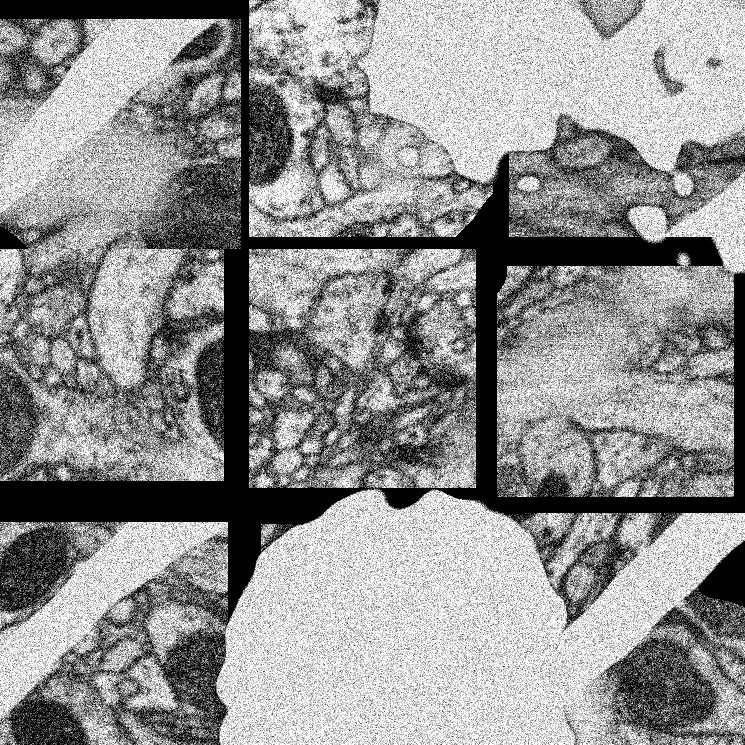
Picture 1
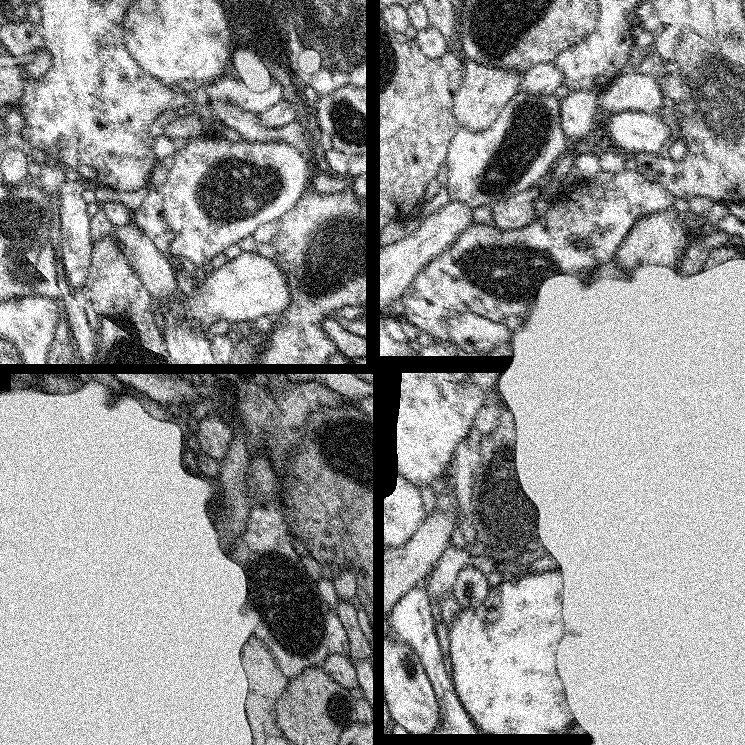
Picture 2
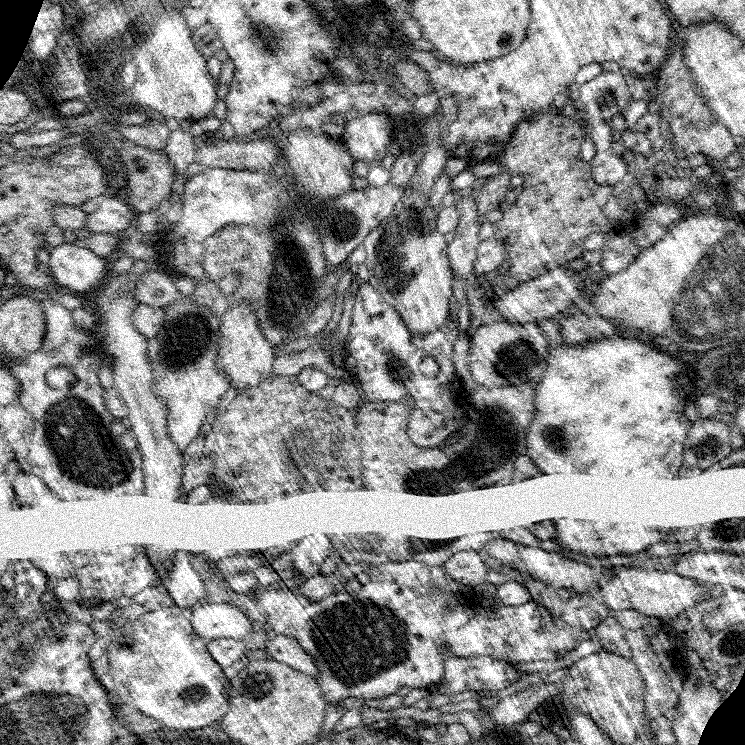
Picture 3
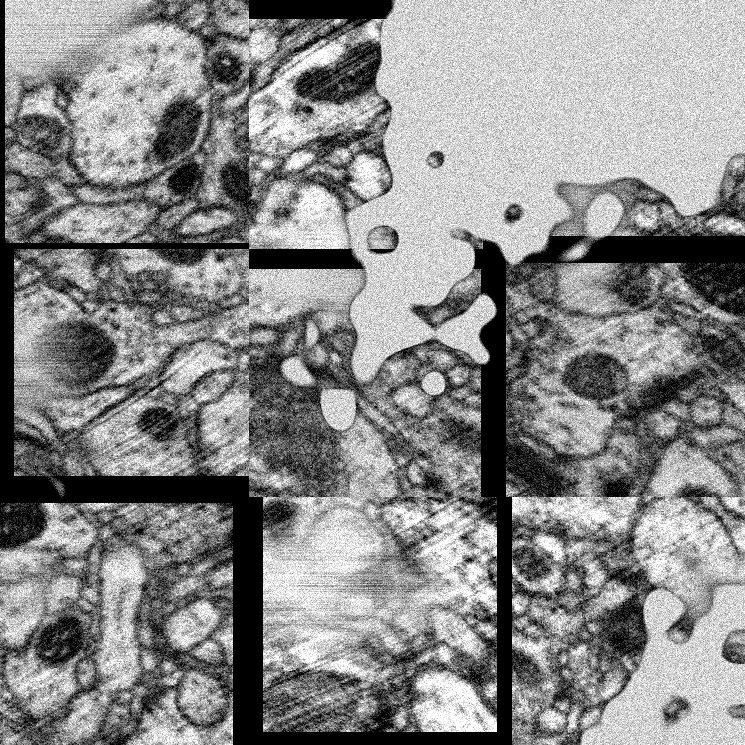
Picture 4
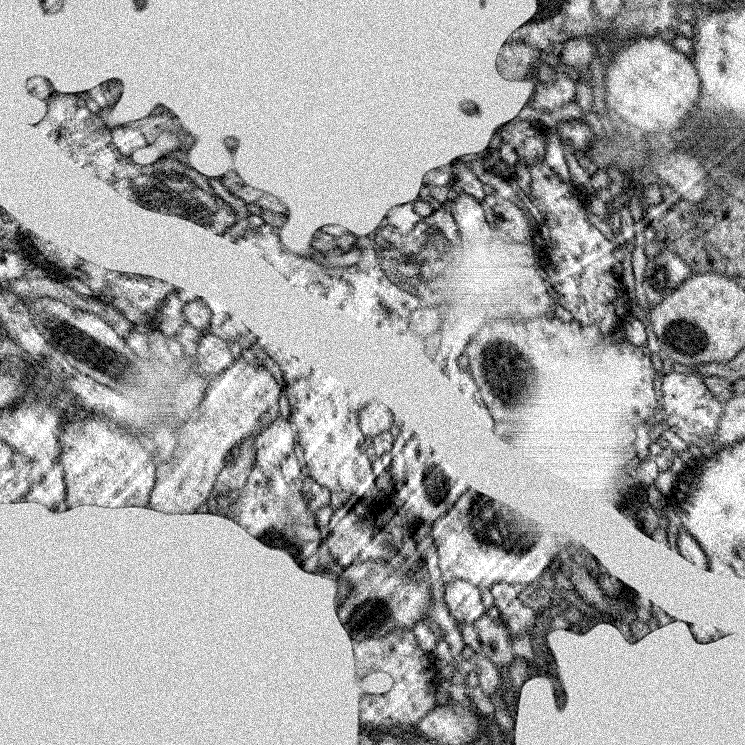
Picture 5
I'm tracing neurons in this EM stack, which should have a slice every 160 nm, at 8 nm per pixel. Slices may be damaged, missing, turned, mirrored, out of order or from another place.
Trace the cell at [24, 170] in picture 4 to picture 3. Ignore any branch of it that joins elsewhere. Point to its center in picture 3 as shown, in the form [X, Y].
[732, 528]

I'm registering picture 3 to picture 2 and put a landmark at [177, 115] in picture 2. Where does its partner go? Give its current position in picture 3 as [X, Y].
[410, 55]

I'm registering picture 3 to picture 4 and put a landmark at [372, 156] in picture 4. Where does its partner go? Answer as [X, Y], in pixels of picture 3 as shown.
[27, 571]

